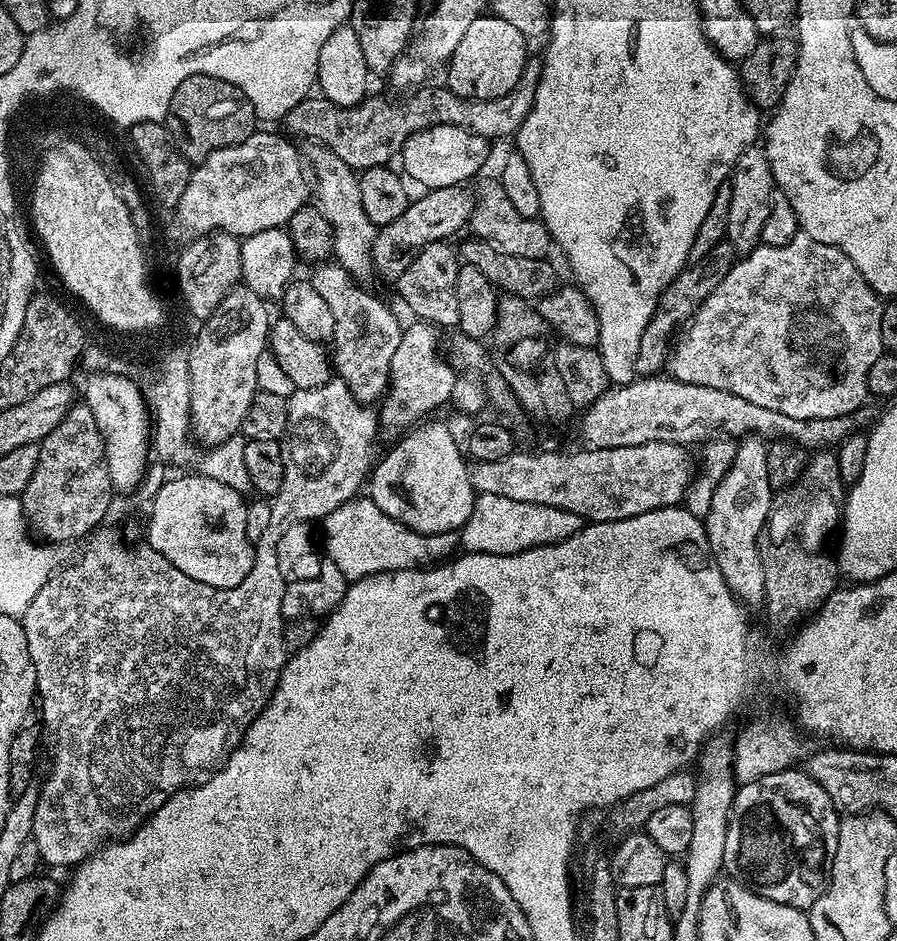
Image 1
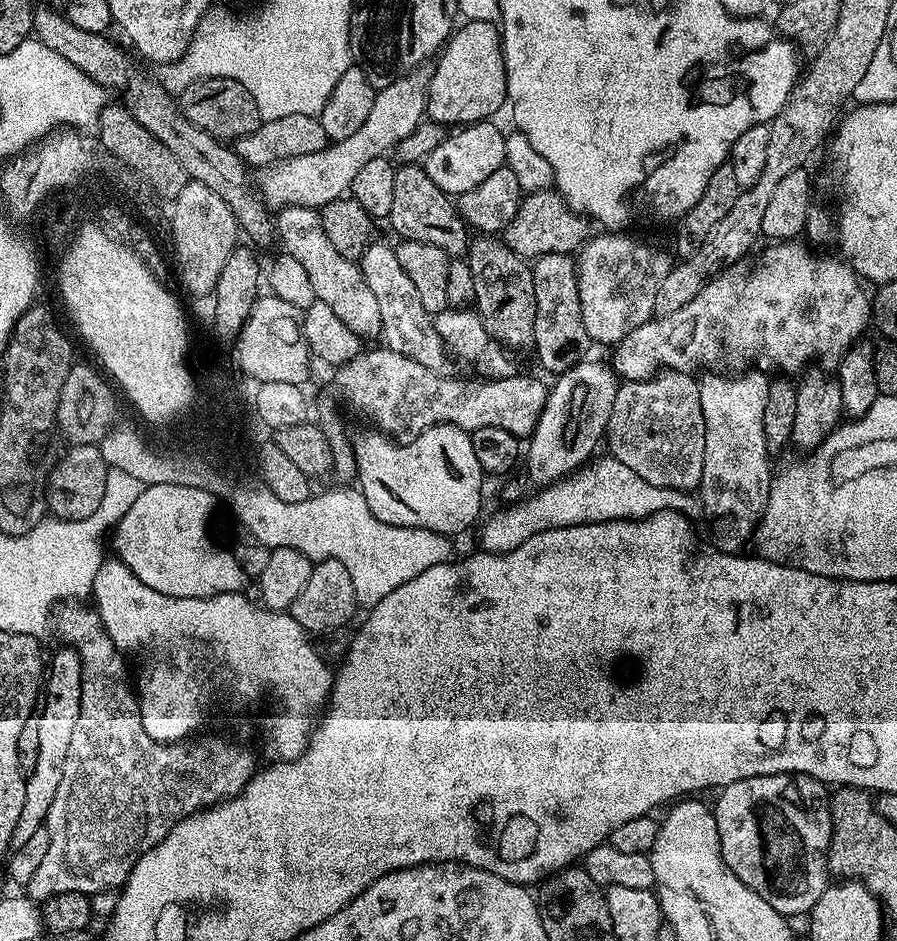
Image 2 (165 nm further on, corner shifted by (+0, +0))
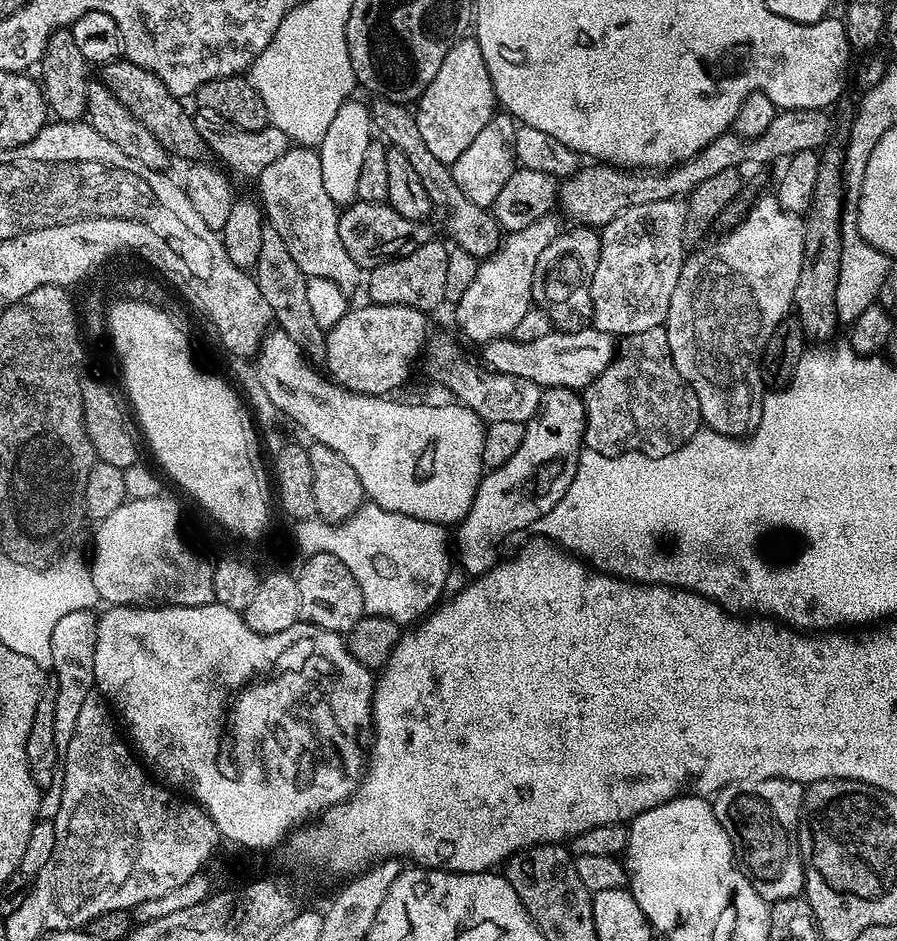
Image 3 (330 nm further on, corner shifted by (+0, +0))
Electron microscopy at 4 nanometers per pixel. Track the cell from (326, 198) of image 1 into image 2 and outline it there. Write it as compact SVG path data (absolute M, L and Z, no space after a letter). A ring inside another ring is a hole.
M373 242L362 253L358 261L362 270L362 278L370 285L370 290L378 302L380 315L380 336L383 347L389 348L396 354L418 362L418 366L426 366L431 372L443 373L445 371L449 353L446 351L442 338L438 338L438 330L434 330L433 313L422 306L422 298L418 298L418 290L414 282L410 282L406 270L396 257L395 247L387 248L384 244Z

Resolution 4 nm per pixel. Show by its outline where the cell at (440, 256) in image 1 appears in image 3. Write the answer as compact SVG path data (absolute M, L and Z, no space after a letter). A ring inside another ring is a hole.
M433 238L427 240L422 246L418 246L414 254L406 254L402 258L382 262L377 268L367 273L367 299L374 304L401 304L407 308L417 308L419 312L425 314L431 313L431 308L445 303L448 249L447 243L443 244L439 238Z

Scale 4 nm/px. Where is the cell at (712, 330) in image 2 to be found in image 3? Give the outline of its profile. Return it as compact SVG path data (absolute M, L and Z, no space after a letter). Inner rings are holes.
M589 326L577 332L551 330L542 338L533 341L516 341L513 338L491 340L483 345L482 363L502 374L514 374L514 378L526 378L541 390L549 388L571 388L583 390L594 382L617 353L617 337Z

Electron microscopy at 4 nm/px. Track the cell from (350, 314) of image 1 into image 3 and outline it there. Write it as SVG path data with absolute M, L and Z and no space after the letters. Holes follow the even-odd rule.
M289 146L282 158L270 162L270 166L262 170L258 184L267 223L278 230L282 242L286 242L286 250L290 250L290 258L298 262L305 276L329 280L345 290L351 290L359 280L361 283L362 269L350 254L346 254L346 246L342 246L342 237L338 234L340 212L330 194L326 194L317 149Z

